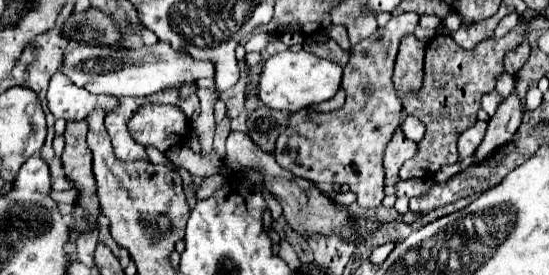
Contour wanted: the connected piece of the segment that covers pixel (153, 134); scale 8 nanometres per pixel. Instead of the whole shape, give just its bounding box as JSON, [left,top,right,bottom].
[129,103,189,151]

